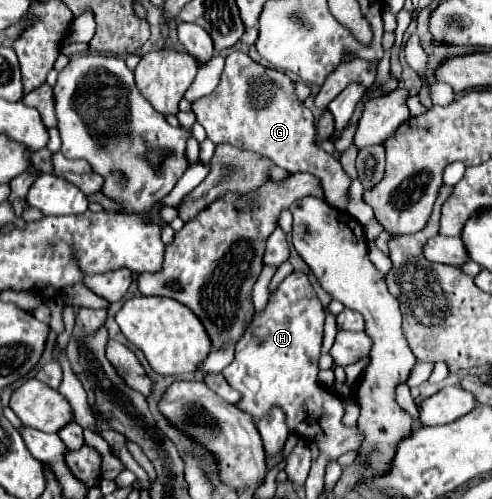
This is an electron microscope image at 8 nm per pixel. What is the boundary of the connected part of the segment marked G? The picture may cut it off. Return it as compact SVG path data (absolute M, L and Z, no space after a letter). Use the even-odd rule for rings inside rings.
M233 51L225 59L225 69L217 91L197 99L193 103L193 113L215 145L227 143L239 149L261 153L271 157L277 167L283 167L291 173L305 171L319 175L325 189L325 201L337 209L347 207L351 179L345 175L341 163L333 155L325 153L313 143L313 113L297 99L295 83L285 73L267 69L255 63L249 55Z

